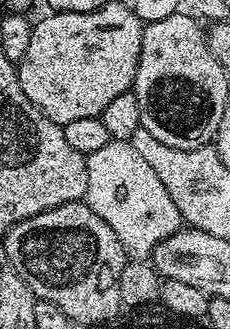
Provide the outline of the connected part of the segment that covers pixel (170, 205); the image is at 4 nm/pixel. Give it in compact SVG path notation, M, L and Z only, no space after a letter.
M110 139L107 146L95 150L85 161L87 190L83 202L115 230L115 238L119 238L130 257L152 257L153 247L160 240L181 231L183 221L175 202L171 202L171 194L167 194L163 182L159 182L155 170L135 151L133 143Z

